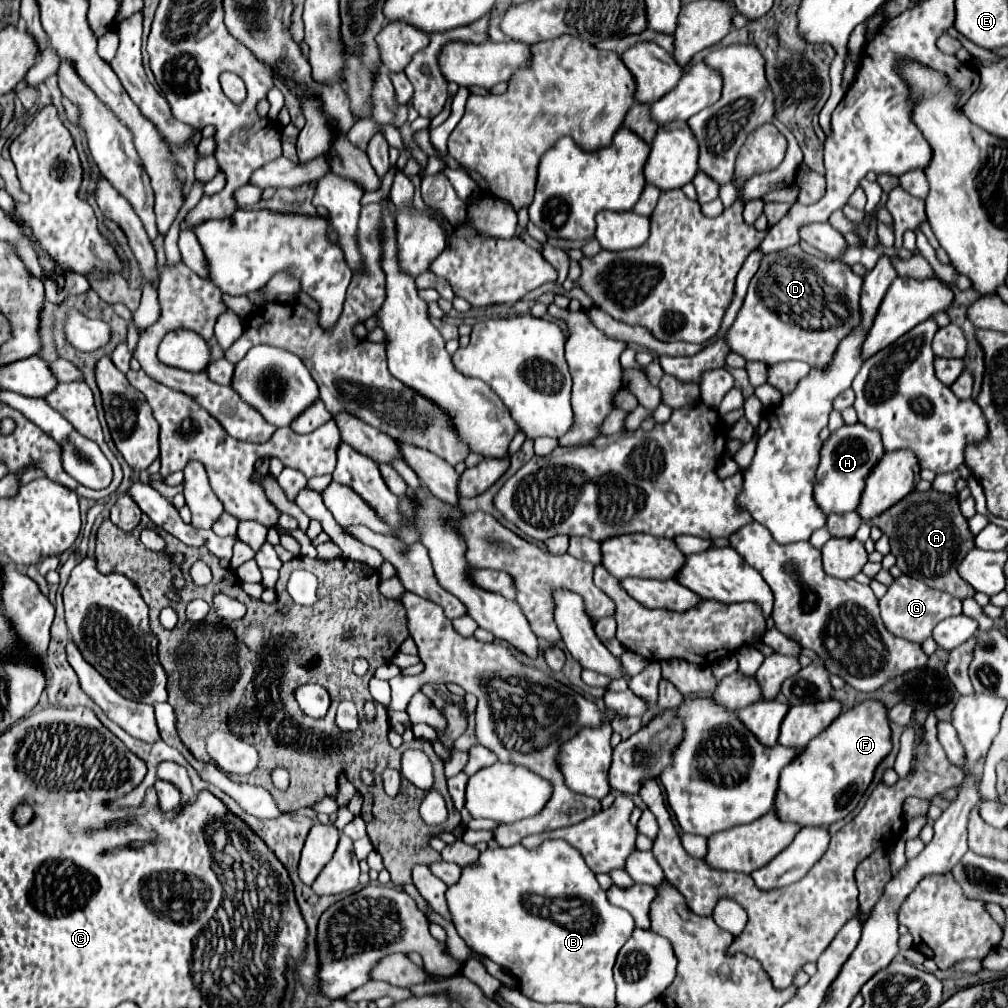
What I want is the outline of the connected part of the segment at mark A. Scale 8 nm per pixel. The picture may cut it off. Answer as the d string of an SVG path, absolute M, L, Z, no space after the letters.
M934 489L924 493L912 491L900 503L892 505L882 515L872 517L868 523L876 525L884 535L888 535L892 555L896 557L896 565L902 573L912 575L922 583L946 591L958 599L966 599L976 593L966 587L956 571L960 559L974 547L974 535L968 531L968 523L960 515L956 499L950 499Z

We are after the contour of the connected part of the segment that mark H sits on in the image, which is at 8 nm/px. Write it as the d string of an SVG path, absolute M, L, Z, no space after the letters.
M862 423L844 425L836 433L832 433L822 447L820 465L816 471L814 499L820 505L820 509L826 515L856 511L866 485L866 477L870 475L872 467L880 461L882 455L884 455L884 447L882 447L880 433L874 429L868 429Z

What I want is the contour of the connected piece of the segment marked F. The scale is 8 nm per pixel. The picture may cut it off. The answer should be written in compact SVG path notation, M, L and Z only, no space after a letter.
M866 699L836 717L808 747L796 763L784 767L780 791L776 793L776 813L782 821L814 827L828 827L856 809L864 791L872 783L876 767L892 751L892 731L888 709L876 699Z

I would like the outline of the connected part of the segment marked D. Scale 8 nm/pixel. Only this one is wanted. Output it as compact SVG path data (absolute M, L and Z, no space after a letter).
M792 245L778 253L768 253L760 261L760 269L750 281L748 295L734 325L726 335L726 345L732 353L742 355L748 361L762 361L766 365L780 361L806 361L810 367L824 367L832 359L840 339L860 323L860 289L862 277L854 275L850 265L832 259L818 259Z

